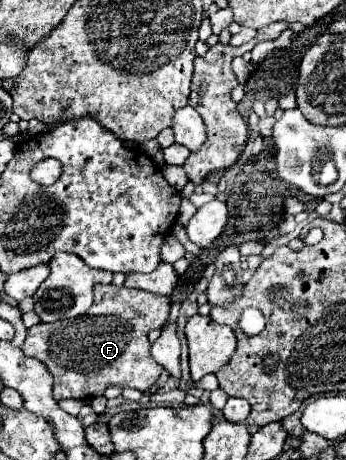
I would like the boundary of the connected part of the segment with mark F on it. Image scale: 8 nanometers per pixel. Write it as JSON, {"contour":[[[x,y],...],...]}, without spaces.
{"contour":[[[97,285],[95,301],[85,317],[55,323],[37,323],[27,331],[23,351],[37,357],[55,377],[53,397],[61,399],[93,399],[103,395],[109,385],[133,387],[147,391],[163,373],[153,361],[147,333],[161,329],[169,319],[171,299],[141,289],[117,285]]]}

